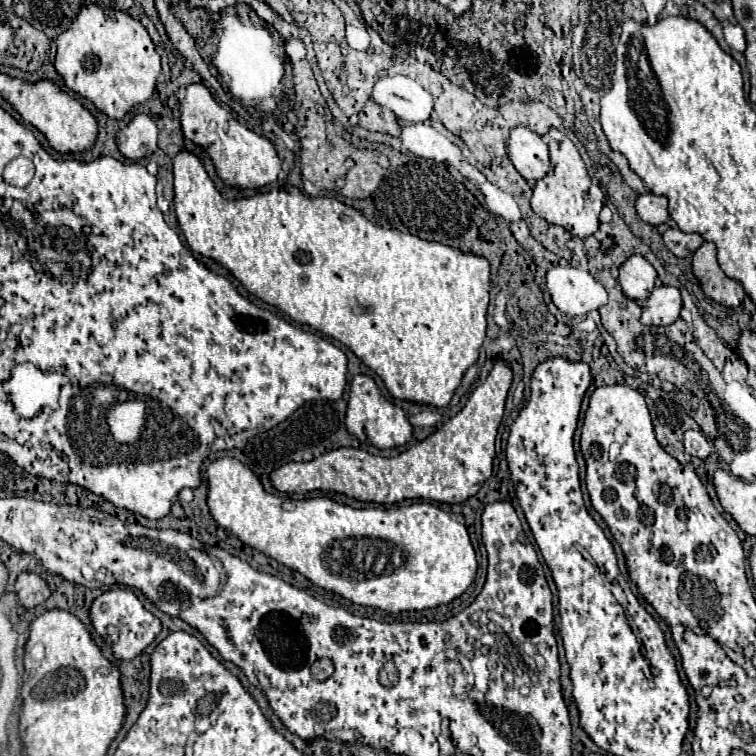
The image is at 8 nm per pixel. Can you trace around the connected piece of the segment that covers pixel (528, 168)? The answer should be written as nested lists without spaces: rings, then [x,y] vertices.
[[[516,126],[510,132],[508,156],[518,174],[526,180],[540,180],[550,170],[546,142],[524,126]]]

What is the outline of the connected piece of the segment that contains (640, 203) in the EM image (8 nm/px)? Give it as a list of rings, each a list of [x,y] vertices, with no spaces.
[[[656,194],[638,196],[636,210],[644,222],[648,222],[652,226],[660,226],[668,220],[668,198],[656,196]]]

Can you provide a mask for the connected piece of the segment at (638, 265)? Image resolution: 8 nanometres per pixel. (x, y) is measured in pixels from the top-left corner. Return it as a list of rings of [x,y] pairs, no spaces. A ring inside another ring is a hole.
[[[630,256],[620,266],[618,282],[622,286],[622,292],[630,300],[644,300],[650,296],[654,282],[656,282],[656,270],[644,256]]]

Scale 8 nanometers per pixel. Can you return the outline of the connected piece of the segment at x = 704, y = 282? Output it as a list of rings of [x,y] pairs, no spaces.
[[[704,242],[692,256],[692,272],[698,278],[704,294],[724,308],[736,308],[744,300],[746,292],[740,282],[730,280],[716,262],[716,246]]]

